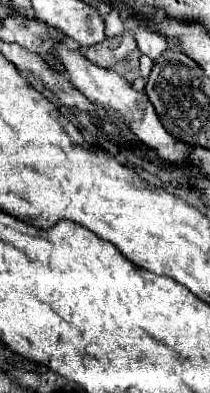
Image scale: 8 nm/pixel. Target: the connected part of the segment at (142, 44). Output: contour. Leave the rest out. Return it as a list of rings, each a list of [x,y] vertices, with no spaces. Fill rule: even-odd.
[[[137,27],[135,29],[135,37],[137,37],[137,45],[141,49],[141,53],[145,53],[147,57],[151,57],[153,61],[157,61],[169,47],[167,47],[167,41],[163,41],[163,37],[159,35],[153,35],[153,31],[149,29],[143,29],[143,27]]]

